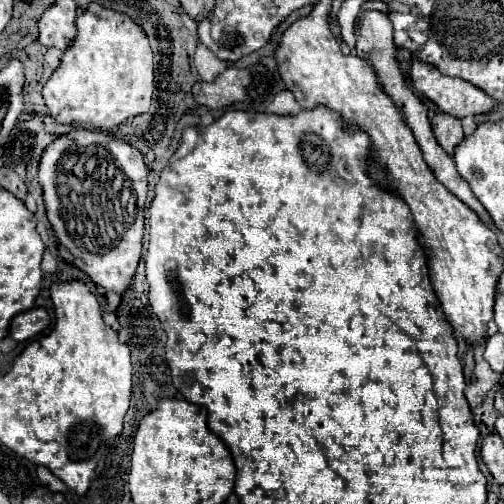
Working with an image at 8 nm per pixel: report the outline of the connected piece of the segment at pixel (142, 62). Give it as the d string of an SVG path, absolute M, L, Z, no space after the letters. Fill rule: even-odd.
M101 4L79 10L75 26L75 40L67 46L61 64L43 88L51 116L61 124L79 122L85 128L111 132L123 120L147 112L155 88L155 70L145 30L129 16L101 8Z

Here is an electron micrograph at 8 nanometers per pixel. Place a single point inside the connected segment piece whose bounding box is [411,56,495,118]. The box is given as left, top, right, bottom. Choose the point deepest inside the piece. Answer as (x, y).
(455, 96)

